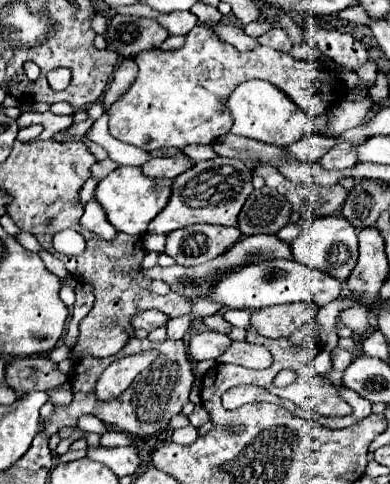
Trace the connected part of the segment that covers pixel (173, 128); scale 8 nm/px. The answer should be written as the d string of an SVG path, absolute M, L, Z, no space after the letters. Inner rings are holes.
M195 26L179 50L147 50L141 52L135 62L139 66L137 80L109 108L109 132L117 140L147 152L171 146L211 144L215 138L227 134L231 130L231 112L227 112L223 100L227 100L243 80L259 78L275 84L287 98L303 108L309 118L325 114L333 104L345 98L343 80L333 76L319 60L295 60L291 54L269 46L239 52L219 40L209 26Z

